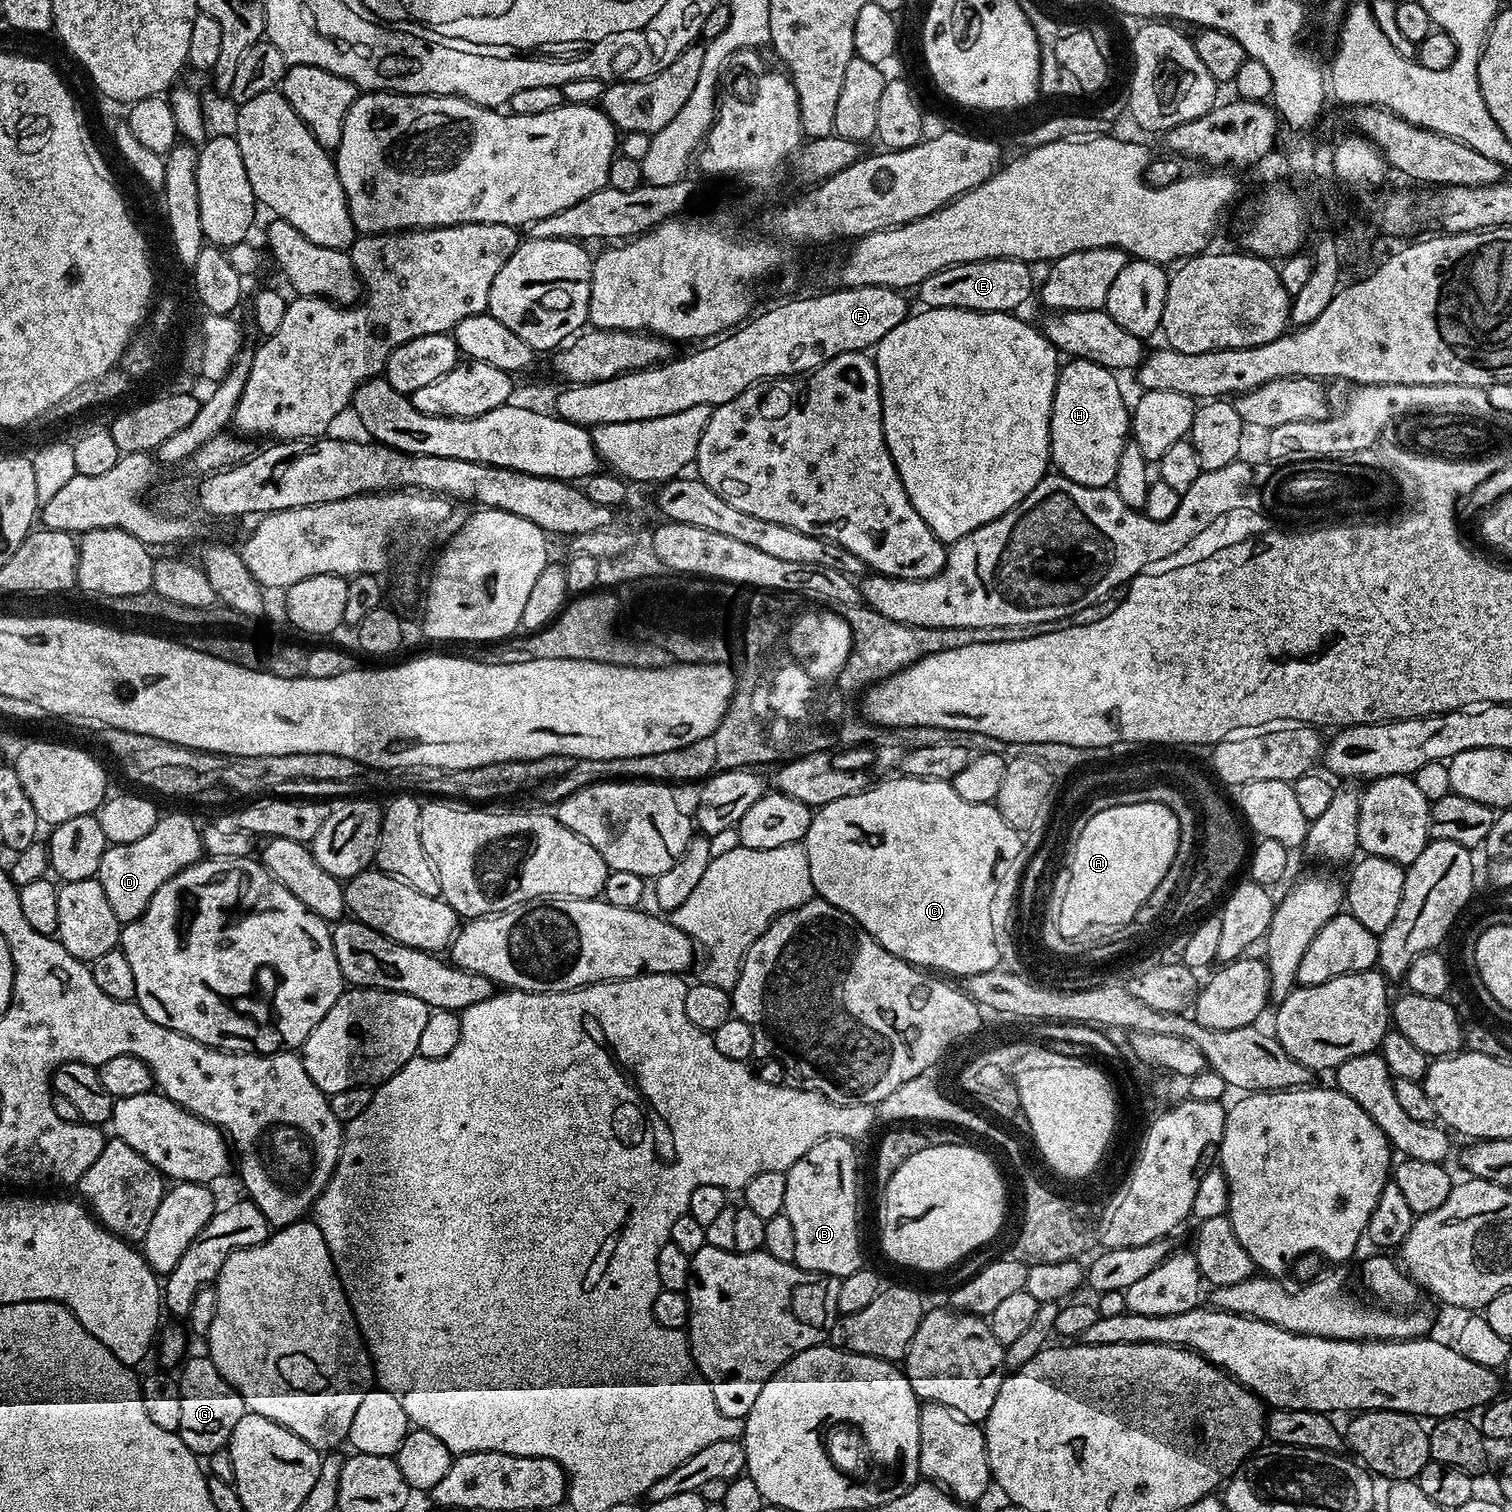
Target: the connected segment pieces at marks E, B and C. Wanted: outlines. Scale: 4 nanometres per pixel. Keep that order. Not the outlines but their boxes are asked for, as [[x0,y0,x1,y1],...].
[[918,260,1033,313],[782,1136,862,1278],[802,774,1021,978]]

